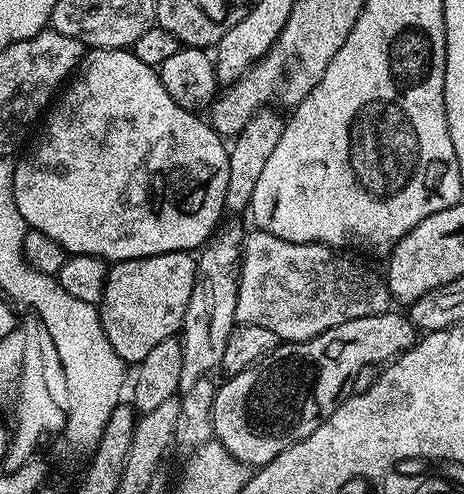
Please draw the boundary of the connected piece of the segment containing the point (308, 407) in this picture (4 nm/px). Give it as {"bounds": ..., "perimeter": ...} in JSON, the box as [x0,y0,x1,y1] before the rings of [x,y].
{"bounds":[213,310,418,466],"perimeter":[[[390,310],[380,312],[377,316],[343,322],[310,340],[282,343],[273,348],[271,354],[260,357],[241,373],[230,375],[227,379],[229,381],[218,387],[213,403],[213,435],[216,443],[223,445],[234,459],[246,466],[272,464],[279,453],[305,440],[331,415],[350,391],[349,383],[368,364],[377,364],[380,360],[392,361],[401,353],[409,351],[418,339],[418,329],[413,327],[413,321],[408,315],[401,313],[400,316],[396,310]]]}

